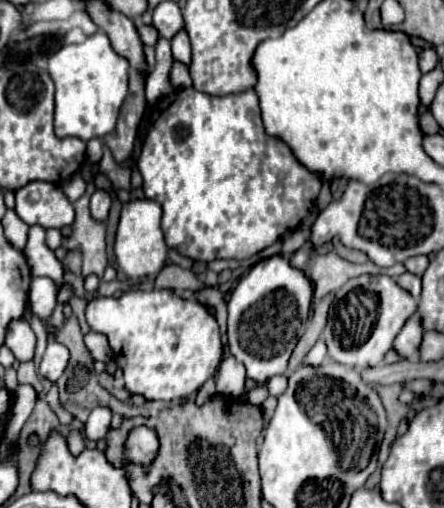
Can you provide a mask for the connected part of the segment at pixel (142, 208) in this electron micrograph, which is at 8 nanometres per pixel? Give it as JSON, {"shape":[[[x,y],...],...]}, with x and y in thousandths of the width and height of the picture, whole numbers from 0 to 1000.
{"shape":[[[297,394],[275,406],[257,492],[261,492],[261,516],[288,547],[306,551],[356,539],[378,520],[378,484],[360,437],[365,437],[365,409],[356,406],[356,398]]]}

